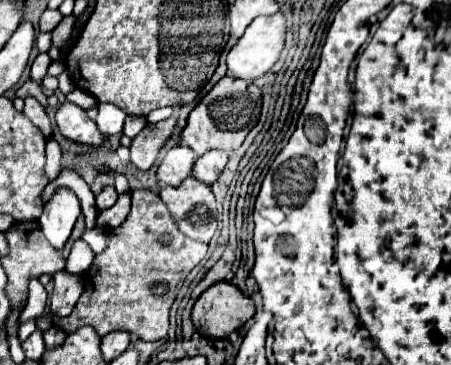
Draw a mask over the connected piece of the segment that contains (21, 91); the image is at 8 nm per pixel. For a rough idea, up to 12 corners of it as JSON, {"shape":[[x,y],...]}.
{"shape":[[34,80],[25,82],[16,97],[25,99],[30,95],[46,108],[47,97]]}

